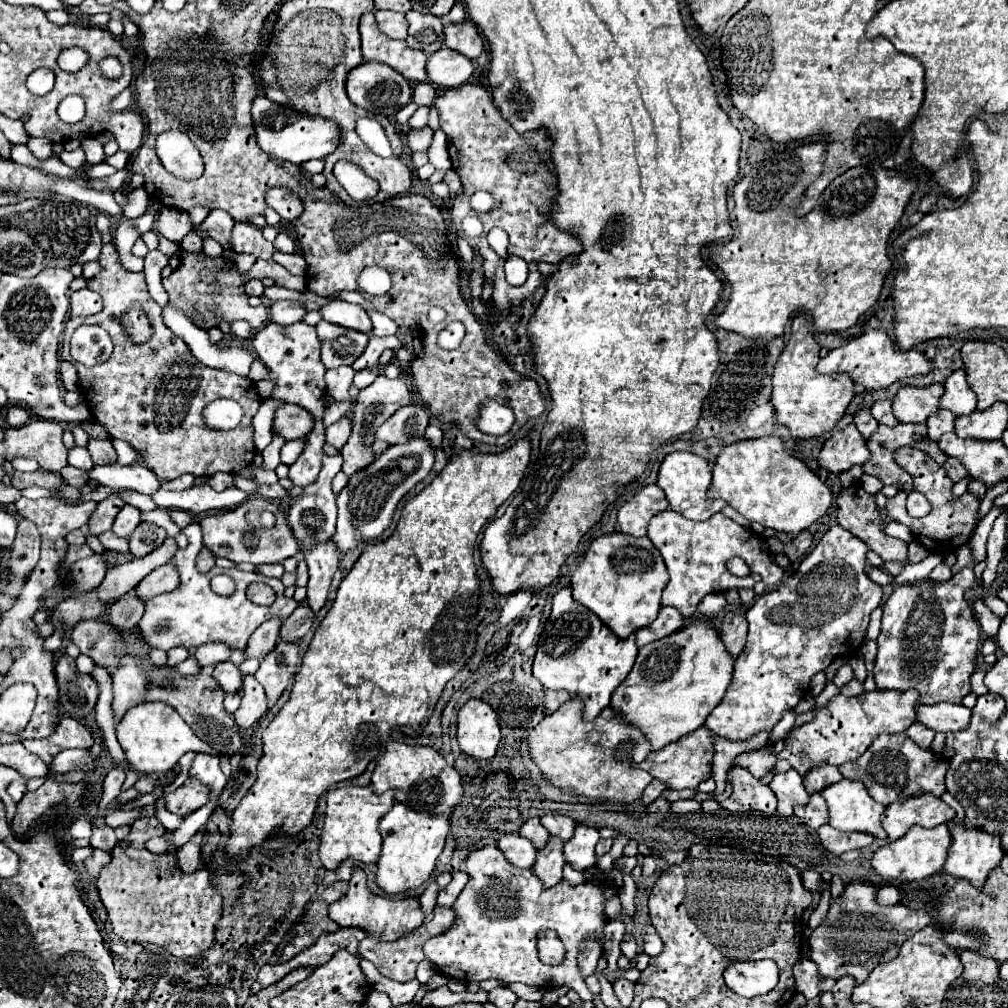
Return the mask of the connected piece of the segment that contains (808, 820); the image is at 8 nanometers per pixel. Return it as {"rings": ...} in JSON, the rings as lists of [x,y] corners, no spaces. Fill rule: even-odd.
{"rings":[[[815,793],[815,797],[811,797],[811,801],[805,805],[805,807],[799,807],[795,809],[795,815],[805,823],[809,825],[811,829],[819,829],[821,825],[827,823],[827,803],[821,795]]]}

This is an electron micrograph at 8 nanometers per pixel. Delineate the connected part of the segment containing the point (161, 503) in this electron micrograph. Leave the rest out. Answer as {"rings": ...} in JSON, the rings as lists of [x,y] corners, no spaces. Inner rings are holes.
{"rings":[[[205,483],[205,485],[189,487],[185,491],[165,491],[165,489],[161,489],[159,493],[153,495],[153,501],[158,507],[177,507],[177,509],[198,515],[202,512],[211,511],[211,509],[237,507],[247,497],[249,495],[245,491],[241,491],[239,487],[229,487],[221,493],[217,493]]]}

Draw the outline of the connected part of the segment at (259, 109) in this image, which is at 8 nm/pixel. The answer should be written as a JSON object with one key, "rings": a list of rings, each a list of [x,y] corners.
{"rings":[[[259,95],[253,101],[253,121],[255,121],[255,133],[257,133],[259,147],[273,157],[287,159],[287,161],[297,163],[297,165],[301,165],[309,159],[325,159],[341,143],[339,125],[335,121],[329,121],[325,117],[299,113],[295,109],[283,111],[281,105],[267,99],[265,95]]]}

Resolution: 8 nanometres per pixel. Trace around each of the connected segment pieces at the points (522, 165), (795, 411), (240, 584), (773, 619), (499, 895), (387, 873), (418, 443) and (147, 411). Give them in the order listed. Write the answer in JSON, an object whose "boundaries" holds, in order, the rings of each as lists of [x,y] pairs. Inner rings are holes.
{"boundaries":[[[[467,83],[447,89],[436,98],[434,106],[438,111],[440,128],[447,135],[447,147],[453,169],[459,169],[457,173],[463,183],[463,193],[455,197],[451,209],[453,225],[457,229],[457,235],[461,235],[461,221],[471,213],[483,223],[483,235],[477,239],[469,239],[469,245],[483,255],[485,277],[493,279],[495,283],[493,305],[499,311],[515,311],[521,305],[521,301],[543,283],[543,275],[537,269],[539,261],[559,263],[567,255],[581,253],[581,245],[575,237],[569,237],[569,233],[559,231],[551,221],[547,221],[547,213],[557,193],[555,177],[551,173],[551,139],[547,137],[545,129],[529,131],[523,135],[515,133],[511,123],[501,117],[487,89],[478,83]],[[475,191],[487,191],[493,195],[495,205],[487,213],[475,213],[471,209],[469,199]],[[491,227],[505,229],[509,233],[509,255],[517,255],[527,261],[529,277],[521,287],[513,287],[505,281],[505,259],[497,257],[497,253],[487,243],[487,233]]],[[[805,315],[793,319],[791,339],[785,345],[773,373],[773,393],[771,403],[775,407],[775,417],[785,425],[793,439],[811,439],[819,437],[825,431],[831,431],[835,423],[845,415],[849,401],[853,399],[853,381],[847,375],[817,375],[815,367],[819,363],[819,343],[809,331]]],[[[191,523],[189,527],[183,529],[183,533],[187,535],[189,545],[185,549],[179,549],[171,559],[171,563],[177,567],[181,575],[181,585],[171,593],[163,593],[153,599],[147,599],[145,613],[139,621],[139,635],[149,647],[169,651],[173,647],[199,647],[209,641],[223,641],[231,645],[233,649],[245,649],[247,639],[261,623],[275,619],[275,617],[287,619],[295,611],[297,603],[295,599],[287,599],[283,595],[285,587],[279,579],[269,579],[261,573],[245,573],[239,569],[219,569],[219,567],[213,567],[209,573],[199,573],[195,567],[195,559],[197,559],[197,551],[201,551],[201,529],[197,523]],[[221,571],[233,577],[235,581],[235,591],[229,597],[219,597],[217,593],[211,591],[211,585],[209,585],[211,577],[219,575]],[[251,583],[267,583],[269,587],[273,587],[275,597],[277,597],[275,603],[269,607],[251,603],[245,595]]],[[[835,525],[801,561],[797,573],[787,577],[787,583],[781,583],[775,589],[763,593],[753,603],[753,607],[747,611],[747,645],[735,659],[733,679],[723,701],[705,721],[707,729],[729,741],[745,741],[759,731],[771,731],[783,717],[783,711],[793,709],[809,693],[809,683],[815,673],[825,671],[833,659],[851,655],[863,645],[869,615],[883,599],[883,587],[873,583],[865,573],[865,555],[867,545],[841,525]]],[[[495,845],[473,851],[465,861],[465,871],[469,883],[453,905],[459,925],[427,941],[423,947],[425,957],[443,975],[459,981],[479,983],[483,979],[499,979],[503,983],[525,983],[541,989],[569,985],[583,1001],[591,1001],[593,993],[587,989],[577,969],[577,953],[579,943],[585,941],[589,933],[599,933],[603,939],[607,921],[603,913],[603,885],[581,883],[571,887],[561,881],[551,889],[543,889],[533,871],[511,869]],[[541,929],[555,929],[567,949],[565,961],[559,967],[539,961],[537,933]]],[[[395,803],[393,809],[381,819],[379,833],[383,837],[383,847],[377,863],[377,885],[387,895],[399,895],[419,887],[433,875],[435,861],[441,855],[449,833],[449,817],[429,817],[427,813]]],[[[413,439],[403,445],[393,445],[383,455],[379,455],[371,467],[351,475],[349,485],[337,495],[339,519],[337,519],[337,533],[333,535],[337,551],[345,555],[359,543],[381,537],[383,531],[391,525],[393,513],[399,501],[405,497],[405,493],[411,491],[419,481],[423,481],[429,475],[433,459],[435,453],[431,445],[427,445],[423,439]]],[[[113,243],[103,245],[99,265],[101,271],[87,281],[87,287],[103,297],[105,307],[93,317],[71,317],[65,325],[61,349],[62,360],[71,361],[79,371],[79,393],[85,403],[91,405],[93,419],[115,439],[125,439],[133,449],[137,449],[147,467],[153,469],[161,481],[177,479],[183,473],[191,473],[195,477],[211,477],[217,471],[239,473],[251,465],[255,455],[251,419],[261,405],[261,395],[257,393],[253,381],[235,373],[205,367],[191,355],[189,359],[183,359],[189,349],[163,323],[159,305],[147,293],[145,275],[123,269]],[[133,303],[139,303],[151,319],[153,339],[145,345],[129,343],[119,323],[123,311]],[[81,323],[93,323],[109,331],[115,351],[105,365],[85,367],[73,361],[71,335]],[[215,399],[235,399],[243,407],[243,419],[235,429],[215,433],[205,425],[203,409]]]]}

